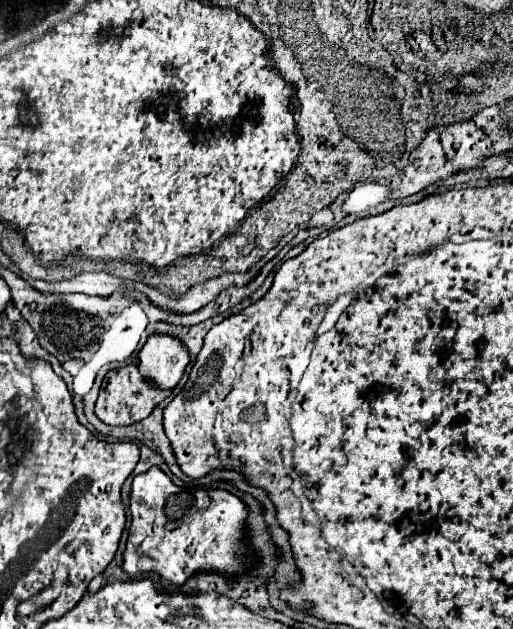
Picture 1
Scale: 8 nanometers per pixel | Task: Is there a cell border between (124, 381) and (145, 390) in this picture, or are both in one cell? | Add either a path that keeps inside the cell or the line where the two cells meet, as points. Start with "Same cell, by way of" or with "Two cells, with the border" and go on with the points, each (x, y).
Same cell, by way of (131, 388), (145, 388)

